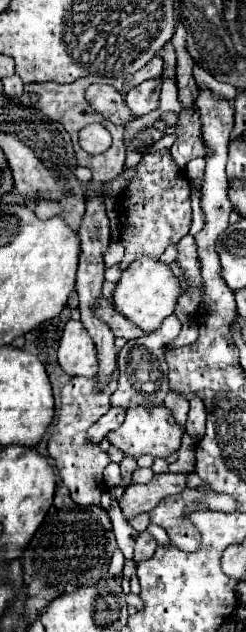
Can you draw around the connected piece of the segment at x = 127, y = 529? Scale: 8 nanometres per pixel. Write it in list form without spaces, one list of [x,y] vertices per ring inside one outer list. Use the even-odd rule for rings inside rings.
[[[112,499],[112,507],[109,511],[109,517],[112,522],[112,530],[118,548],[122,551],[126,559],[132,559],[134,554],[134,544],[139,533],[123,518],[122,511],[116,499]]]

